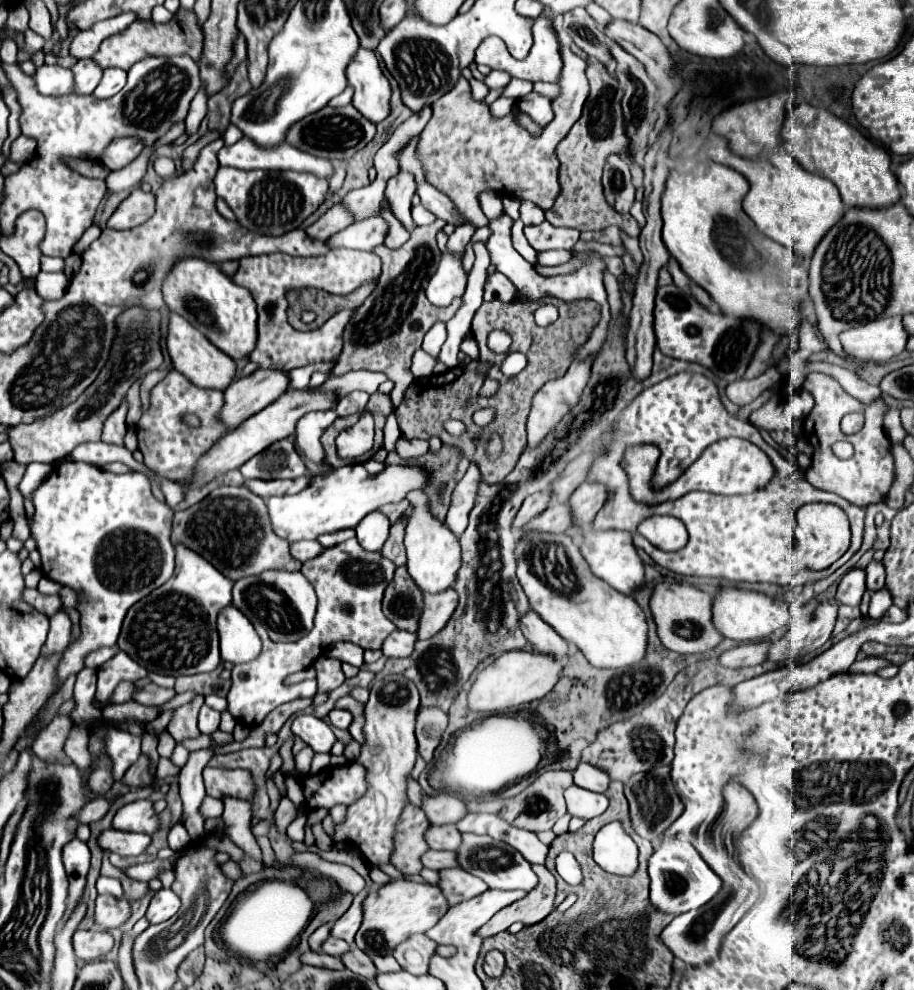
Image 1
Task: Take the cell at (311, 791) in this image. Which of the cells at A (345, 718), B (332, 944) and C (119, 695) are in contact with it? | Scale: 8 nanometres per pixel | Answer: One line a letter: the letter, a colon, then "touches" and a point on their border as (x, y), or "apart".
A: apart
B: apart
C: apart

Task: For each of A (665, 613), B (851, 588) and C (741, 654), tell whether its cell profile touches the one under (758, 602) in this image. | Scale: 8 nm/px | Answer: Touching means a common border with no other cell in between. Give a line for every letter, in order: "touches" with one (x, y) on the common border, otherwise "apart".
A: touches (714, 621)
B: apart
C: touches (749, 642)

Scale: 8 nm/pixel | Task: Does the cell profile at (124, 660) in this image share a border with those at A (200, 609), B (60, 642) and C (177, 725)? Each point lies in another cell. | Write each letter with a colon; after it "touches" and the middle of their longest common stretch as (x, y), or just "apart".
A: touches (134, 660)
B: apart
C: apart

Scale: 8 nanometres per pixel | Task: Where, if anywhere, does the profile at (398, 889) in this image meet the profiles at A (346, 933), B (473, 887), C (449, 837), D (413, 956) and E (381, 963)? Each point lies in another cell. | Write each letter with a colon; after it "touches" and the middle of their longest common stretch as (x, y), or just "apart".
A: touches (362, 917)
B: touches (444, 895)
C: apart
D: touches (406, 939)
E: touches (382, 955)

